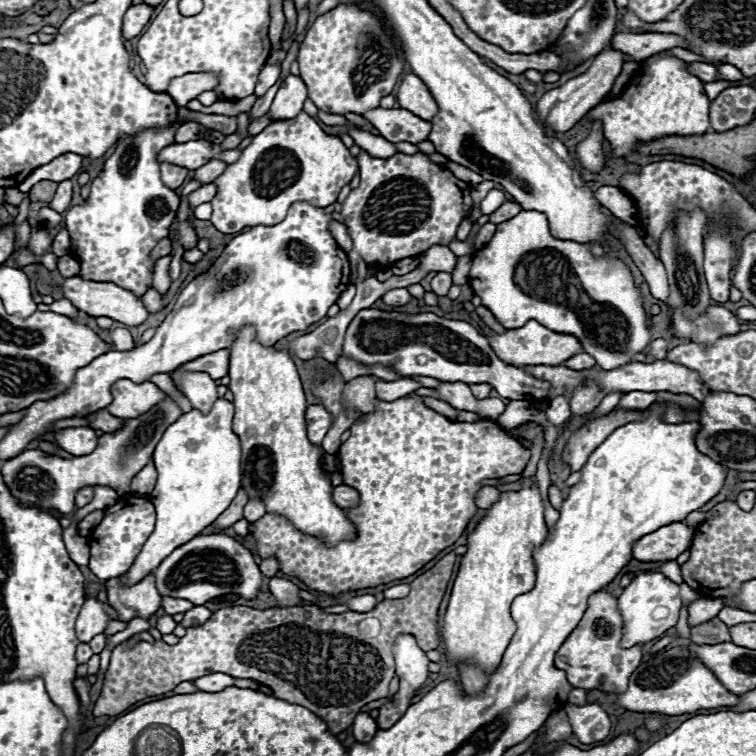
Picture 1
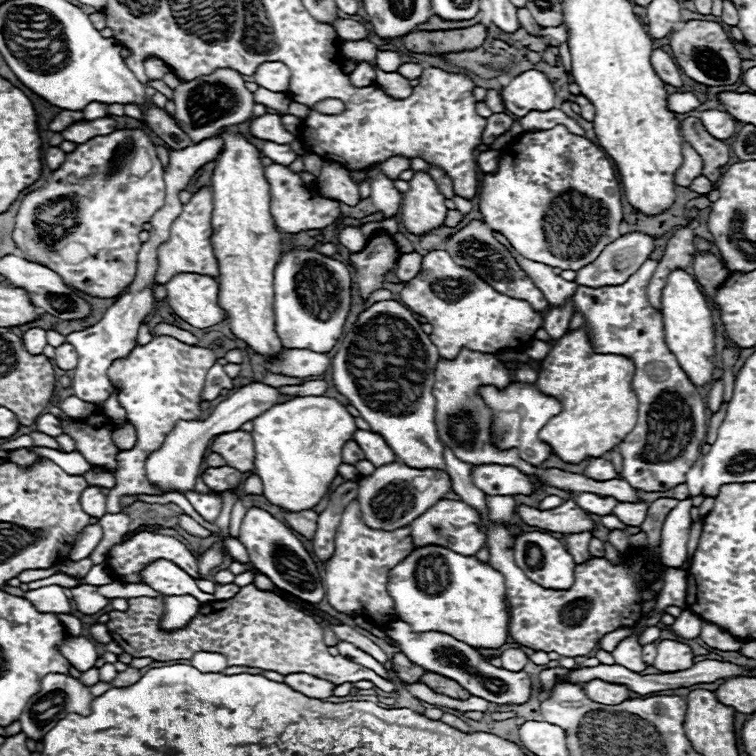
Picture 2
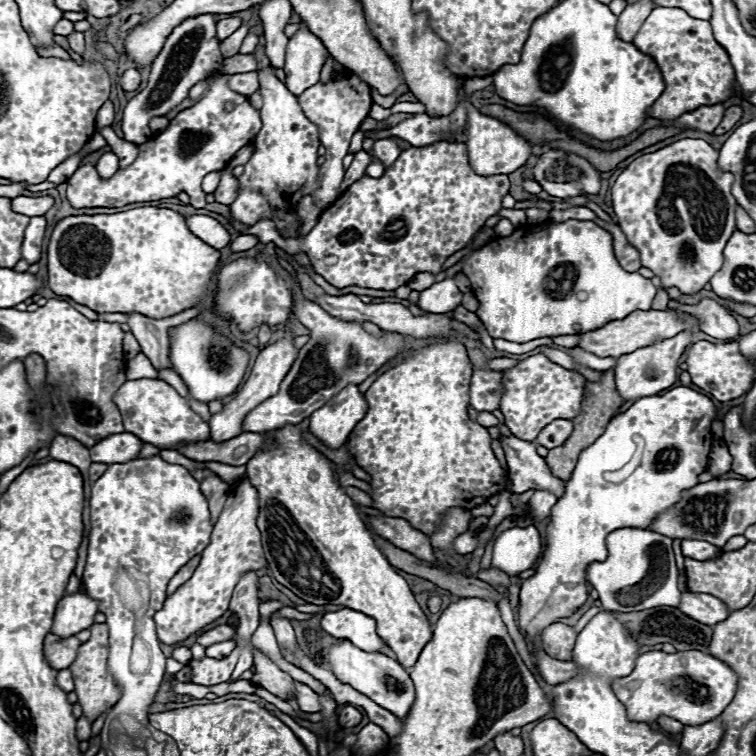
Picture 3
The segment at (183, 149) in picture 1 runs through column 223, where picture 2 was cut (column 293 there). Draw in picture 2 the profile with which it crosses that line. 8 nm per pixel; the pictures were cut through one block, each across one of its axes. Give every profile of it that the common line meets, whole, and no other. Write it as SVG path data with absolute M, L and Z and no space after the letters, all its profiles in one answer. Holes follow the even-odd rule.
M266 142L262 146L262 154L268 156L270 160L274 160L276 164L282 166L290 166L296 160L296 152L290 148L290 144L276 144L276 142Z

